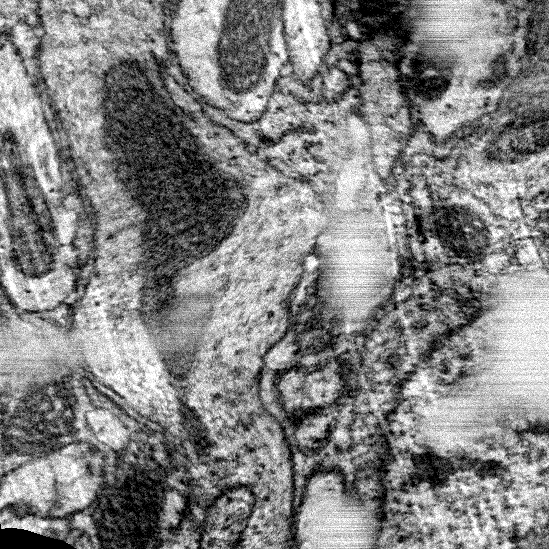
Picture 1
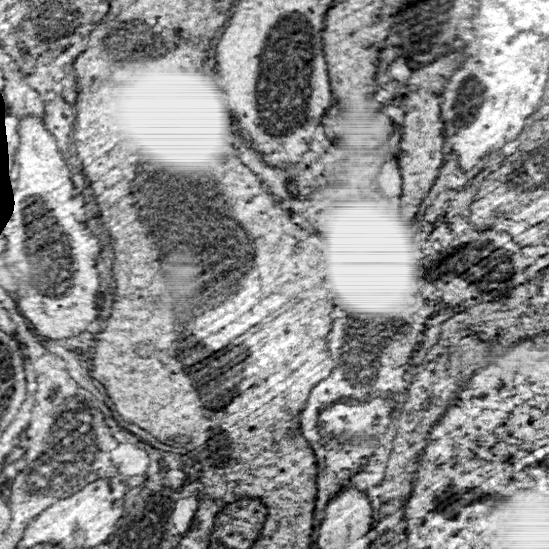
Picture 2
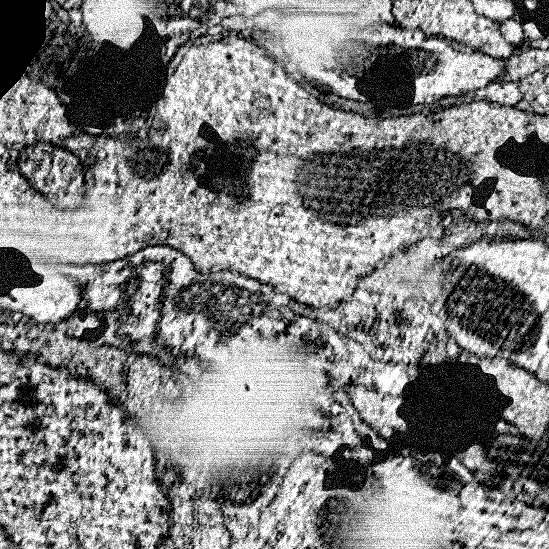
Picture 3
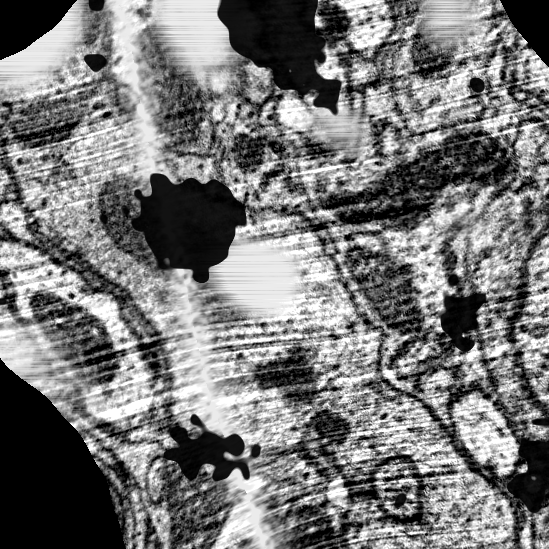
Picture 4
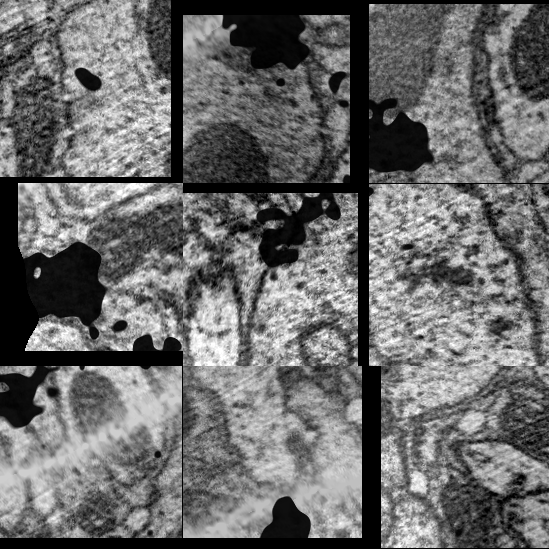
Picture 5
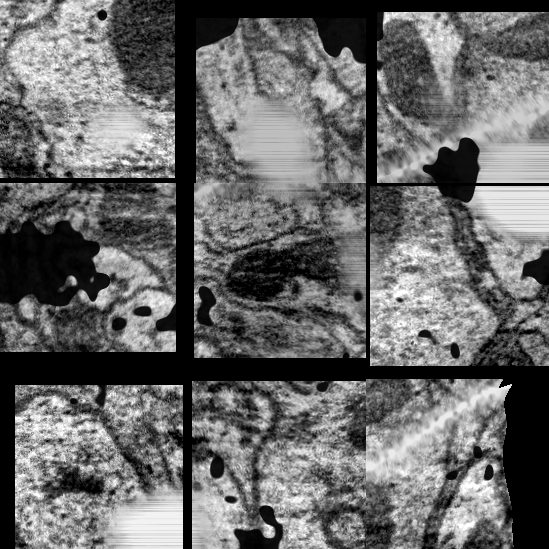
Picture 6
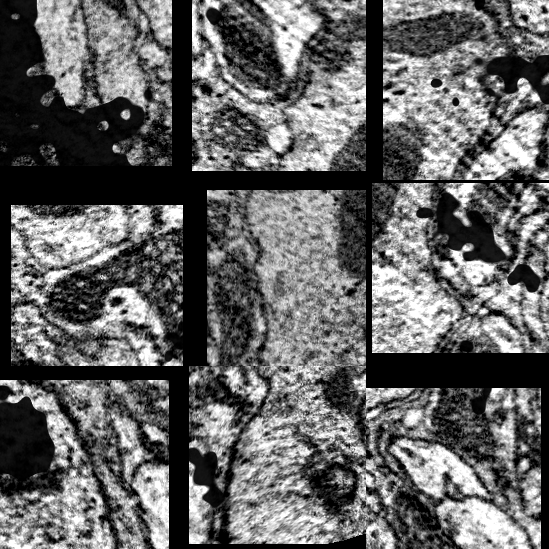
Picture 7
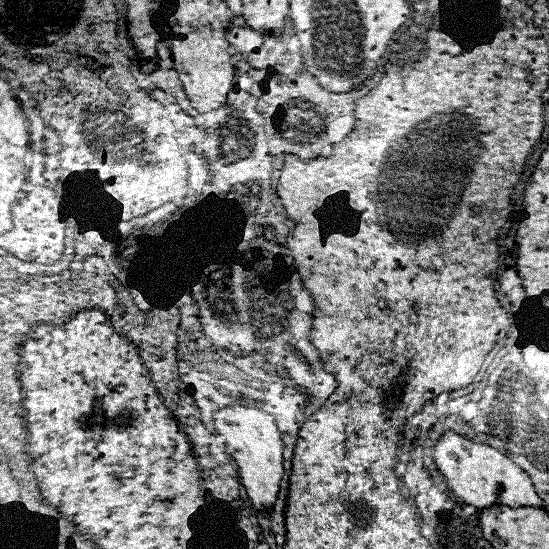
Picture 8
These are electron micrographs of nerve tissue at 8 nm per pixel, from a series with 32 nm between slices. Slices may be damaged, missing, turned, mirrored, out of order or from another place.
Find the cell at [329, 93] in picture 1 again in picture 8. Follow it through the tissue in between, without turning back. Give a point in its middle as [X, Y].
[267, 57]

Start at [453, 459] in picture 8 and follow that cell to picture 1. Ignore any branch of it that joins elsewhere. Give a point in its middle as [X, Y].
[61, 484]

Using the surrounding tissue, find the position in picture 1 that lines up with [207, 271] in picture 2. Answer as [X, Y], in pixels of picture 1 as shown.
[196, 224]

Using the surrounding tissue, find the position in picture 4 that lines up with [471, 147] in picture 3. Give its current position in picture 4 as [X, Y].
[84, 202]

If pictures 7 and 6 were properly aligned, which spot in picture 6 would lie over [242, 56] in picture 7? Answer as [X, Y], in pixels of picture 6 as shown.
[403, 83]

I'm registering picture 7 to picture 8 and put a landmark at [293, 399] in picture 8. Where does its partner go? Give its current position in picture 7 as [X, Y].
[228, 412]

